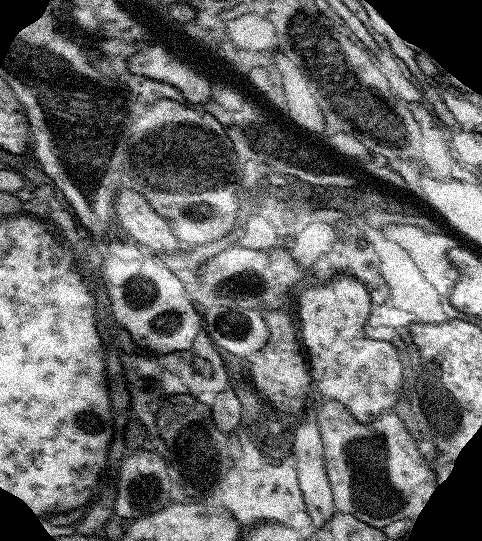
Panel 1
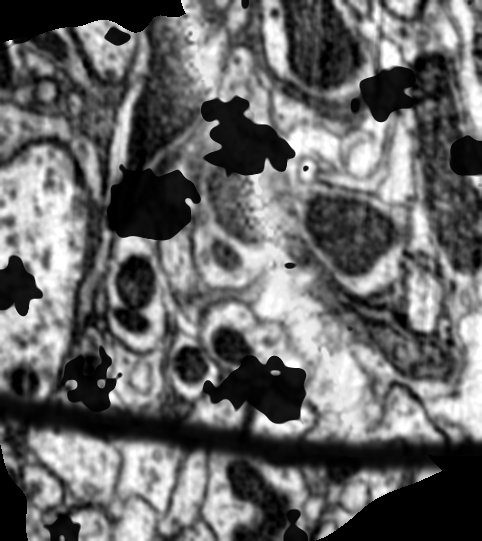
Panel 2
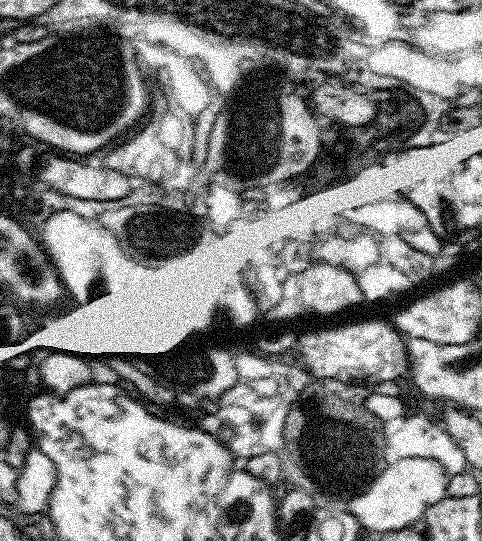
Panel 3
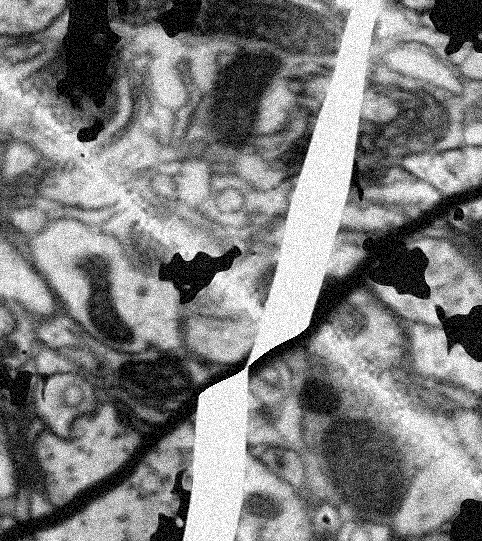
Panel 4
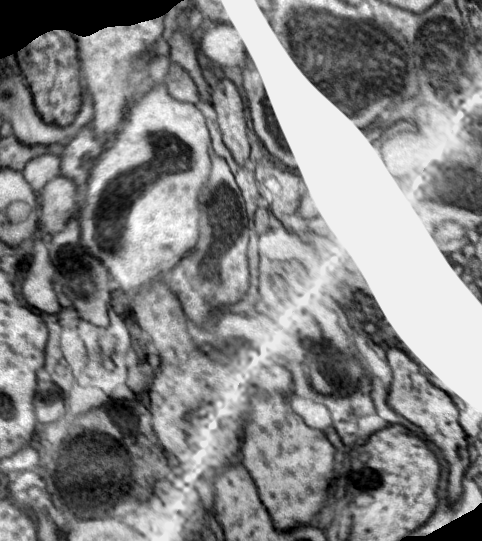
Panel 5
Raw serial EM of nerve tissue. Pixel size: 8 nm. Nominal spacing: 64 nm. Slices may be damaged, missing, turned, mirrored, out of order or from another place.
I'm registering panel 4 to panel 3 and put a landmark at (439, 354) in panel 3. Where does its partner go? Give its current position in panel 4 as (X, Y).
(433, 338)

